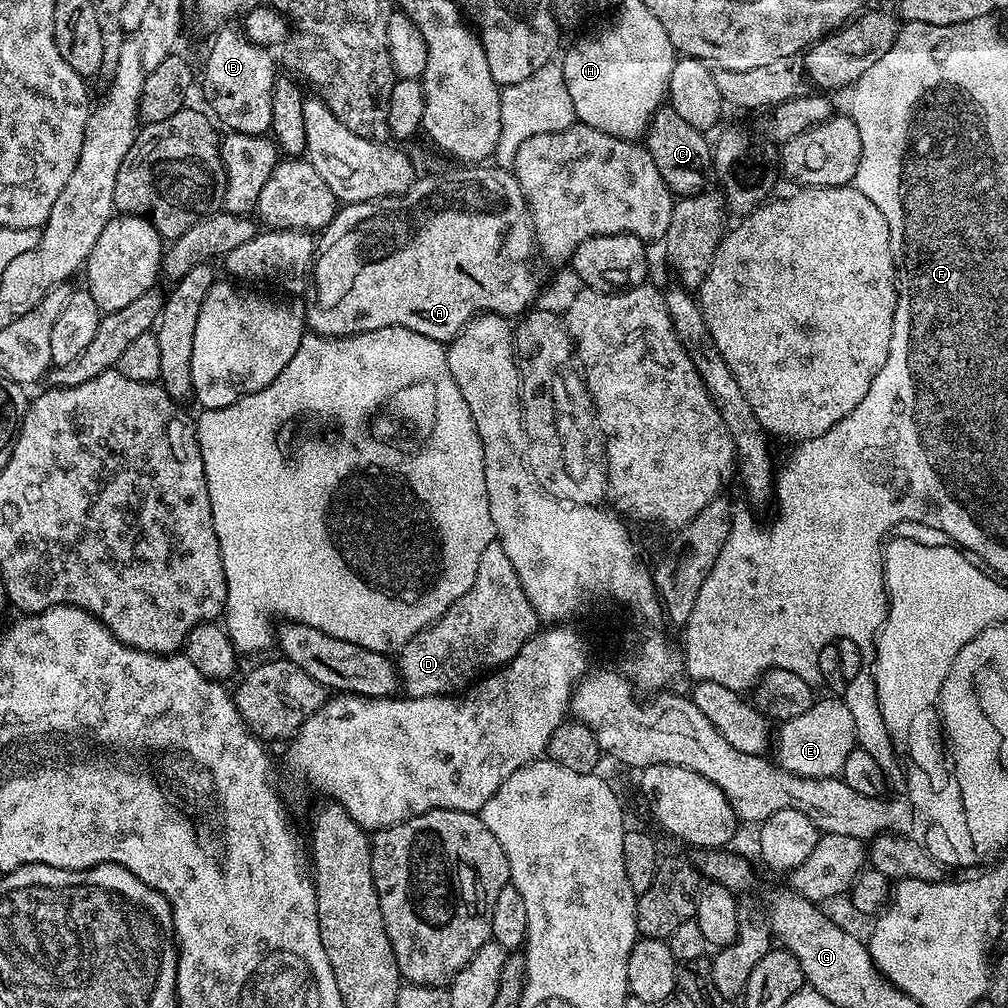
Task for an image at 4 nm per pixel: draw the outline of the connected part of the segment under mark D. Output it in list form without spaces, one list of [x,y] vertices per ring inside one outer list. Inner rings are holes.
[[[493,542],[482,550],[474,586],[446,610],[441,620],[399,649],[398,671],[403,691],[412,698],[463,693],[485,674],[514,659],[537,631],[536,611],[522,590],[522,582],[518,582],[514,565],[506,556],[506,550]]]

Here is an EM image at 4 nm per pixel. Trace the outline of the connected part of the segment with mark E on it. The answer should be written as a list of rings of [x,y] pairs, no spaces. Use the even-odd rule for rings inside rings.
[[[817,699],[806,710],[806,714],[798,714],[798,718],[790,718],[779,725],[774,732],[774,748],[776,744],[775,763],[787,772],[806,778],[839,777],[844,770],[846,758],[857,748],[854,720],[843,699]]]

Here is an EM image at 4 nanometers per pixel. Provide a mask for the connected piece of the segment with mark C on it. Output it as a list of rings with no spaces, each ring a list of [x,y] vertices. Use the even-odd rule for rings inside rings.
[[[662,106],[652,116],[646,133],[646,147],[650,158],[654,158],[654,166],[658,166],[658,174],[666,182],[666,186],[677,197],[693,196],[709,187],[708,176],[713,175],[713,145],[701,129],[690,126],[678,115],[678,110],[670,106]]]

